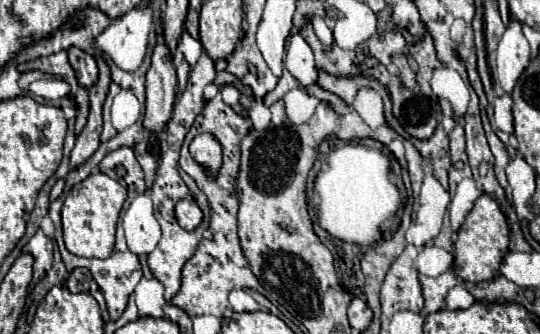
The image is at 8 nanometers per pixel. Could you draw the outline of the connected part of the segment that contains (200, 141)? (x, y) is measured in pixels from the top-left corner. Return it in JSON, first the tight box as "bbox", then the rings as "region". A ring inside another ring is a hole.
{"bbox":[191,134,221,174],"region":[[[199,134],[191,142],[191,156],[207,168],[209,174],[215,174],[221,166],[221,146],[211,134]]]}

